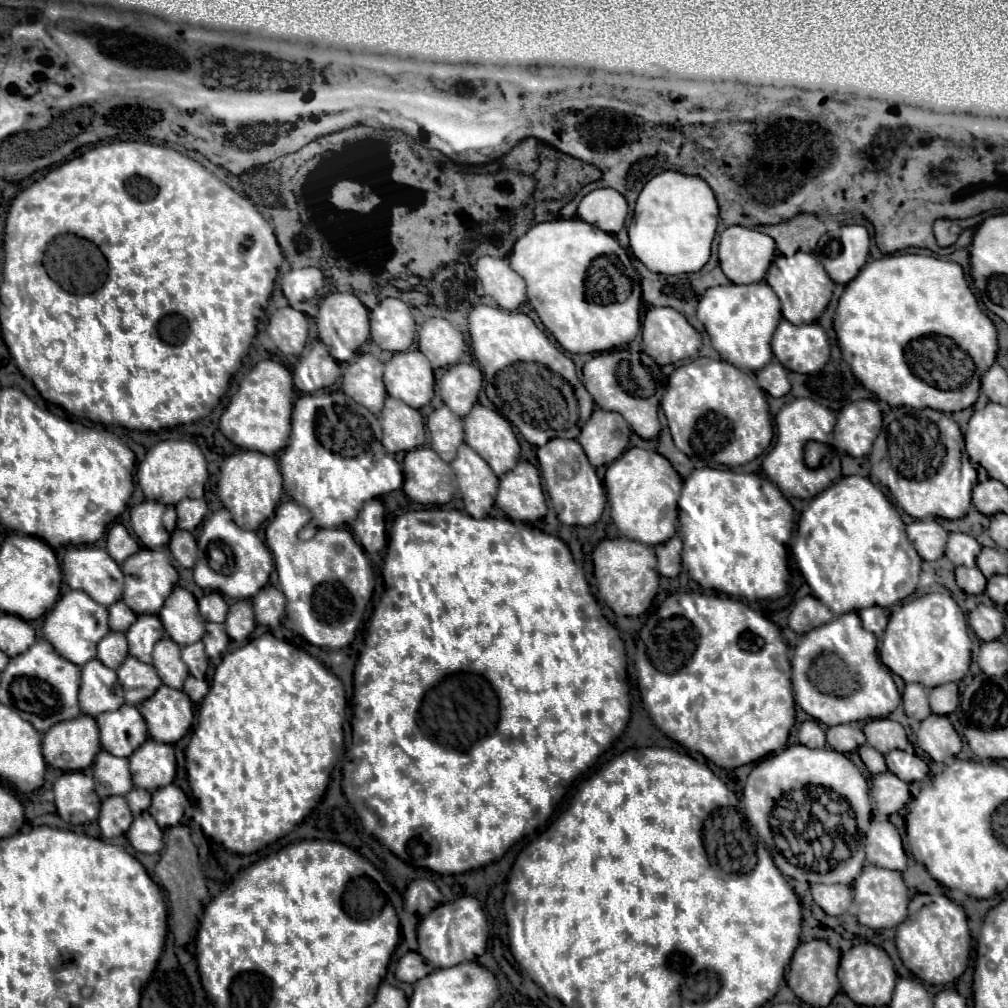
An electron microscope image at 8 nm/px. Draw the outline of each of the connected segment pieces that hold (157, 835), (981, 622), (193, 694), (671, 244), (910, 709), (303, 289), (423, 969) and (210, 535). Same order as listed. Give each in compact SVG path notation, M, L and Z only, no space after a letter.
M148 811L140 813L132 821L126 837L132 843L132 847L140 853L158 853L164 847L162 829L158 827L158 823L154 821L154 817Z
M978 605L974 611L970 611L968 625L982 641L994 641L1004 633L1002 613L996 607L988 605Z
M188 677L186 683L184 683L184 693L188 693L188 697L194 701L194 703L200 703L204 699L204 695L208 693L208 683L206 681L200 681L196 677Z
M664 171L652 177L638 195L634 219L628 227L630 251L650 271L682 275L700 271L708 259L718 227L718 203L710 185L696 175Z
M908 683L904 689L904 711L908 717L922 721L924 717L930 715L930 707L928 707L928 691L922 685L916 683Z
M304 267L304 269L294 269L280 279L280 287L290 303L300 303L300 301L310 301L316 291L322 287L324 277L322 271L316 267Z
M406 953L400 961L398 961L398 967L396 967L396 979L400 981L406 981L406 983L416 983L420 981L422 977L426 977L428 973L432 973L434 967L420 955L420 953Z
M218 509L204 521L198 535L198 561L194 565L194 581L202 589L220 591L232 599L254 597L270 579L274 569L274 557L262 539L254 531L240 529L228 509Z

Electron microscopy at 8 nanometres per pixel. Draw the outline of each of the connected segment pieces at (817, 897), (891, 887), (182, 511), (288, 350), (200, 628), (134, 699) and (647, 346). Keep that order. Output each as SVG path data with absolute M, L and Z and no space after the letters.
M812 885L814 901L828 915L842 915L852 905L852 887L850 885Z
M868 865L862 873L862 877L854 883L854 891L856 891L854 901L862 907L862 911L860 911L862 915L858 915L862 925L868 925L872 929L892 929L904 921L904 917L908 913L908 889L902 879L902 873Z
M184 499L176 505L176 513L178 513L178 529L186 529L194 533L206 513L206 501L204 499Z
M292 307L276 309L268 323L268 335L284 355L300 355L308 337L308 319Z
M176 587L168 601L164 601L164 609L160 611L160 621L178 645L192 645L202 639L206 621L200 617L198 603L190 591L184 587Z
M126 657L126 661L116 669L115 693L124 697L126 703L138 705L151 697L162 684L156 669L138 661L136 657Z
M650 307L642 323L644 351L658 363L670 365L696 357L702 347L700 333L682 313L670 307Z

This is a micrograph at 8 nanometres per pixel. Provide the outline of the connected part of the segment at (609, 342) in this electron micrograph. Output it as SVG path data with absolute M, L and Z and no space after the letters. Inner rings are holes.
M556 219L538 223L524 237L520 237L512 249L510 265L526 281L530 305L536 309L538 317L556 337L562 349L570 353L600 353L612 347L622 347L634 341L640 331L640 281L636 273L630 275L626 281L634 281L632 293L624 293L624 273L620 271L620 265L616 265L610 257L624 259L624 271L632 265L628 251L618 245L614 235L604 233L602 229L596 229L596 225L588 225L580 219ZM586 279L594 281L596 295L586 291ZM594 297L626 299L614 301L610 305L588 303L594 301Z

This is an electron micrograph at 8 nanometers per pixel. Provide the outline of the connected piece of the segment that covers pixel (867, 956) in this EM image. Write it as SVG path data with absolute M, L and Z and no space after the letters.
M860 943L854 945L848 953L842 955L840 961L840 969L838 969L838 979L842 983L844 993L858 1005L888 1005L892 995L890 995L890 987L894 991L896 985L896 971L894 971L894 963L888 957L888 953L872 943Z

